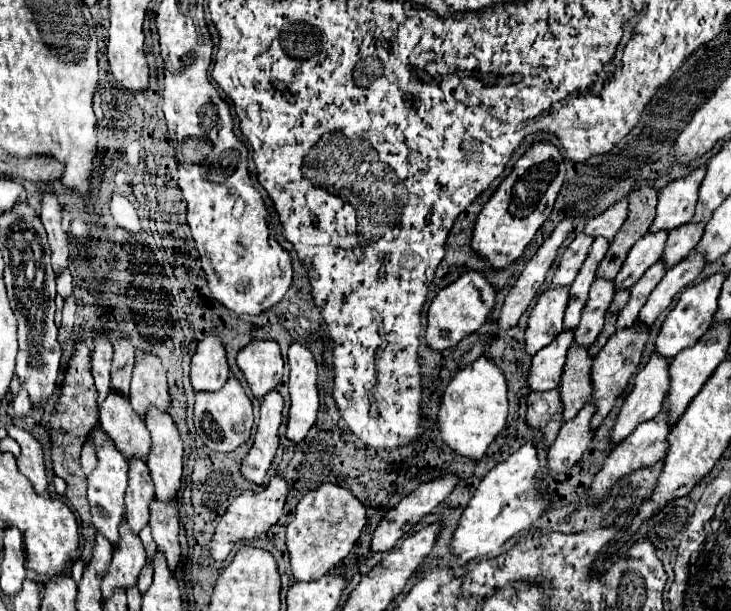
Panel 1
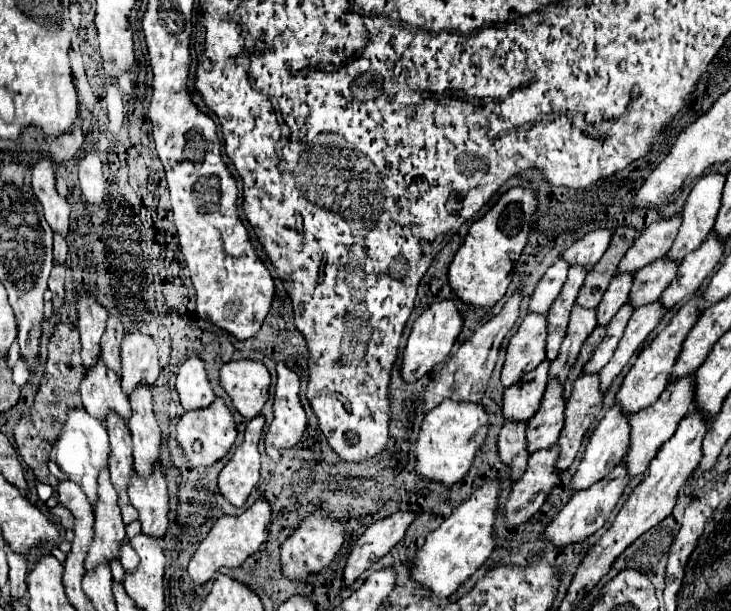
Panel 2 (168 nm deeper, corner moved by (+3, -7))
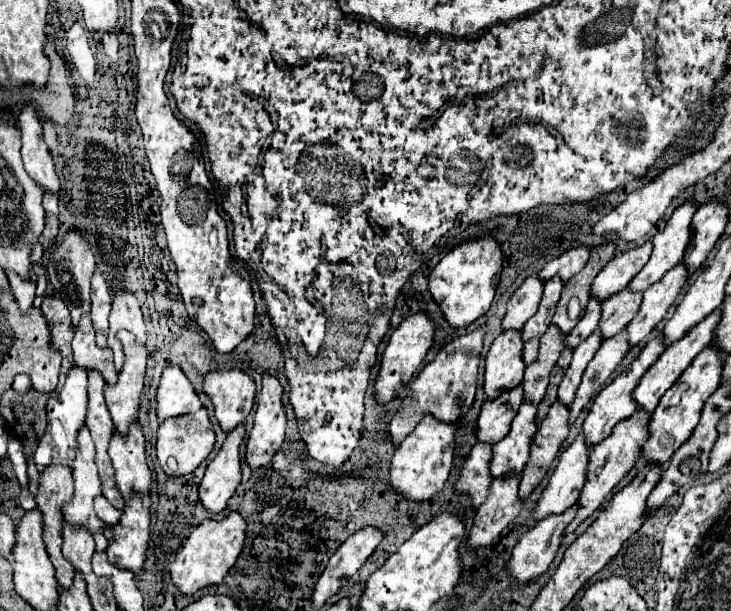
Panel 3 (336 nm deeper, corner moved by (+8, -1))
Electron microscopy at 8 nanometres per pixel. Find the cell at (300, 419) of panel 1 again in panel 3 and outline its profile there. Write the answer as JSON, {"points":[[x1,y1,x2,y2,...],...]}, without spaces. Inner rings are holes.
{"points":[[263,375,257,395,257,411,253,429,245,445,245,463,251,469,267,465,285,439,285,409,281,405,283,387,277,377]]}

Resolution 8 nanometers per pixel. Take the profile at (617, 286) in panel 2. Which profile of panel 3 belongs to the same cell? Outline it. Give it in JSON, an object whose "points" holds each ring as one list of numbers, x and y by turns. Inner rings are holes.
{"points":[[591,299,585,313,583,313,583,317,579,319,579,323,567,333,563,345,575,349,583,339,587,339,597,329,599,319,601,319,601,303,597,299]]}

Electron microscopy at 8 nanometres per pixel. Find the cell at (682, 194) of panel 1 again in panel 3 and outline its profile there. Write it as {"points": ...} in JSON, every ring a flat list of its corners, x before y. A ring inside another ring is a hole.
{"points":[[647,241,645,245,625,251,621,255,615,255,605,267,603,271,595,277,593,287,591,287,591,297,605,301,607,297,613,297,617,293,621,293,631,279,643,269,643,265,649,261,651,257,651,241]]}

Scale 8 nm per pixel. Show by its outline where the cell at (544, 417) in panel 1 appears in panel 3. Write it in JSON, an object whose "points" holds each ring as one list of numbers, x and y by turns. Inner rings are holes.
{"points":[[473,445,473,449,469,451,463,469,461,469,461,477,455,483,455,493,463,495,469,499,469,507,477,509,489,491,491,485,491,475,489,475,489,459,491,459,491,445]]}

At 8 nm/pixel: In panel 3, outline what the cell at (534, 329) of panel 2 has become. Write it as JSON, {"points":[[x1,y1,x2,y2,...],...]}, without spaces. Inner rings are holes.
{"points":[[507,331,501,333,487,357,485,357,485,375,483,391,487,399,497,399,503,391,509,391,521,385,525,373,525,363,521,359,521,333]]}

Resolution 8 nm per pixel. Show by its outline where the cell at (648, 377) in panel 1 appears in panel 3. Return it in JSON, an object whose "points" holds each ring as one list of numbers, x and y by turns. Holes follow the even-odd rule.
{"points":[[579,435,575,443,571,443,563,451,559,465,553,469,551,479,531,513,531,521,537,523,549,515,559,515,571,505,575,505,581,487,585,485,589,451,591,449,585,445,583,435]]}

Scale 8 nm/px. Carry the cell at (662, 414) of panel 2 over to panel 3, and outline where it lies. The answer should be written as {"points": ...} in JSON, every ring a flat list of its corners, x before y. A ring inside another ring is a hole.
{"points":[[637,411,633,417,617,423,617,427,613,429,613,433,601,443,601,445,595,445,595,449,591,449,589,453,589,475,585,479,585,487,581,489,581,495,577,499,577,515,575,519,567,525,565,529,565,535,567,533,573,533,581,521,585,521,601,503,603,499,611,493,611,489,629,473,631,467,635,467,637,463,637,457,639,457,639,449,643,445,643,441,649,437,649,415,645,411]]}

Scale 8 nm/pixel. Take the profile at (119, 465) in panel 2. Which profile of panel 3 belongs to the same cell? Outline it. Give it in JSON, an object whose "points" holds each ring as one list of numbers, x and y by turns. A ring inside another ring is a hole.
{"points":[[91,369,89,383,87,383,89,405,87,405,87,421,85,423,87,423,93,443,95,443,95,461,97,461,99,479,103,485,103,495,117,511,121,511,123,497,115,485,115,473,113,473,113,465,111,465,111,459,107,453,107,445,109,445,115,425,113,425,113,419,105,405,105,399,103,399,103,387,105,387,105,379,101,377,101,373]]}

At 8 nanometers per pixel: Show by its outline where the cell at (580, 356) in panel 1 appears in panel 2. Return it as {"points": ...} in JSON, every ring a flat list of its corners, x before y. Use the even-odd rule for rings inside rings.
{"points":[[548,383,540,409,530,419,528,425,528,451,534,453,538,449,552,447,558,441,564,423,564,385,562,383]]}

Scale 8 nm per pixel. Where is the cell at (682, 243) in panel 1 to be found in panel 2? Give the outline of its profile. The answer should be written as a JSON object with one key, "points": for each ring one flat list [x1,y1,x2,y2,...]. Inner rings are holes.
{"points":[[658,259,658,263,650,263,650,267,642,267,636,271,634,285,630,291,630,301,634,307,658,301,662,291,670,285,676,275,680,263,666,263,666,259]]}

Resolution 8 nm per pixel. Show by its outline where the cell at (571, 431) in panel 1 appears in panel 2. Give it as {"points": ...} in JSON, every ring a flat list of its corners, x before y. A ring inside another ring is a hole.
{"points":[[558,443,546,451,536,451,530,455,528,469,514,483,512,495,506,503,508,527,518,527,542,507,548,493,560,479,556,461,558,461]]}

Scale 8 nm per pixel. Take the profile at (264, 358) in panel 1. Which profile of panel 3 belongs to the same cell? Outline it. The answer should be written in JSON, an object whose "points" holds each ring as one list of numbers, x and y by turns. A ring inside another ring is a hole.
{"points":[[239,369,211,371,205,375,203,393,215,407,215,419,219,421,219,427,229,433,251,413,255,383]]}

